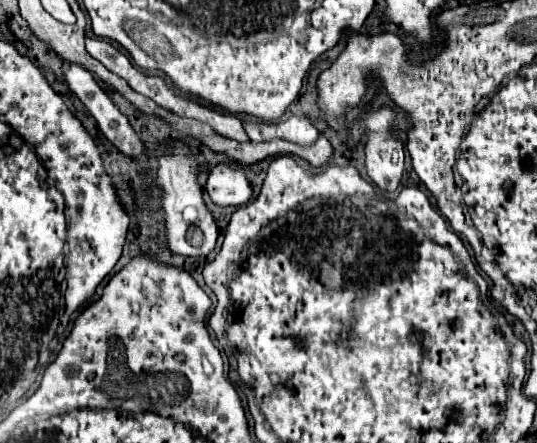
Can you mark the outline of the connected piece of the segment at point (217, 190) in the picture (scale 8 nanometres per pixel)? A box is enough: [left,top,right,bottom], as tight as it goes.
[206,164,252,206]

